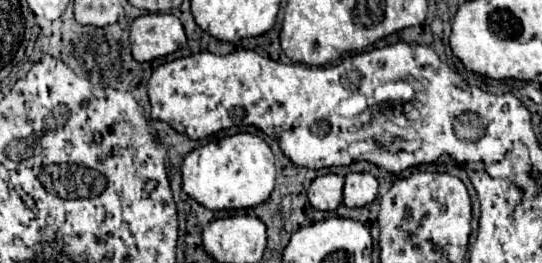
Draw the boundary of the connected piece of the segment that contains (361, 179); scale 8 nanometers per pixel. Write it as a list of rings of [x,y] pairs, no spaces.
[[[347,174],[343,188],[343,204],[361,208],[377,198],[377,178],[371,174]]]

